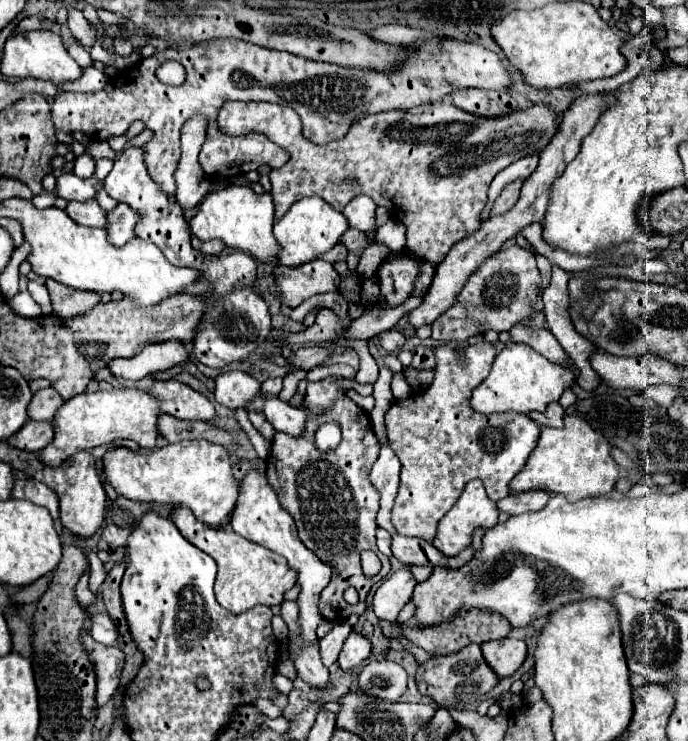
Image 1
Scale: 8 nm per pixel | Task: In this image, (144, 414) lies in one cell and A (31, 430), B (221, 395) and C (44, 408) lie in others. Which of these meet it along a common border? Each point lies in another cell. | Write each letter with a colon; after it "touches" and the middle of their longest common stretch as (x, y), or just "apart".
A: touches (51, 440)
B: apart
C: touches (57, 410)

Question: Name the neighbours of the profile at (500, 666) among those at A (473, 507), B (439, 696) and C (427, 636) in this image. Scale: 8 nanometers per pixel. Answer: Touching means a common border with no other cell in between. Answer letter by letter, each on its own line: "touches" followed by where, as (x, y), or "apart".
A: apart
B: touches (488, 664)
C: touches (493, 640)

